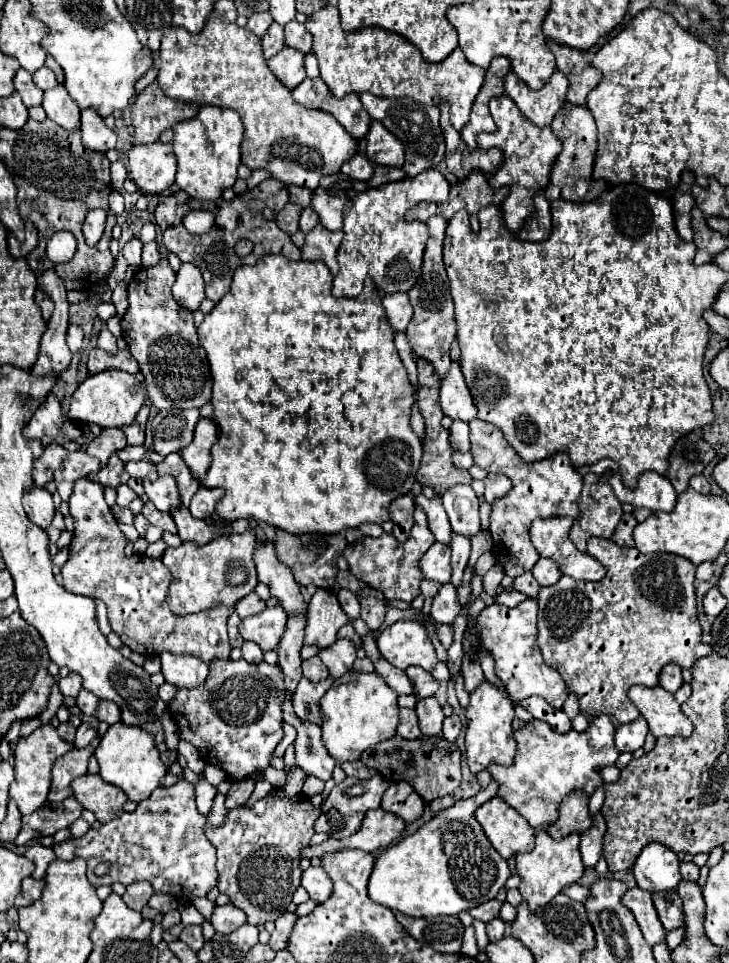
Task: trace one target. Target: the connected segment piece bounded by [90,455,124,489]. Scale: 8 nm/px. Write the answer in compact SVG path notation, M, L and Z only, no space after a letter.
M112 455L108 459L108 465L102 467L98 473L90 475L90 479L96 481L96 483L100 483L100 485L104 485L104 487L114 487L116 489L122 483L120 481L122 473L124 473L124 463L116 455Z

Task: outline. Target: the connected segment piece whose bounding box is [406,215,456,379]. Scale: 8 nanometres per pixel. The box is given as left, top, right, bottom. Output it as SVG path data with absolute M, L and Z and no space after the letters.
M440 215L430 217L428 221L430 227L430 239L426 243L426 251L424 251L424 265L422 265L422 275L416 283L416 287L412 287L412 291L408 291L410 303L414 307L414 317L406 329L406 337L414 349L414 353L418 357L424 357L432 363L434 371L440 375L440 379L446 377L446 371L450 369L450 343L456 339L456 319L454 319L454 303L450 297L450 289L448 289L448 277L446 277L446 269L442 263L442 241L444 241L444 231L446 231L446 219Z

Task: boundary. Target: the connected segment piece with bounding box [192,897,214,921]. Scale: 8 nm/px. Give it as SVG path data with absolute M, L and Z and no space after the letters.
M196 897L196 899L192 899L192 905L206 917L206 921L208 921L208 917L210 917L212 911L214 911L214 903L208 901L206 897Z

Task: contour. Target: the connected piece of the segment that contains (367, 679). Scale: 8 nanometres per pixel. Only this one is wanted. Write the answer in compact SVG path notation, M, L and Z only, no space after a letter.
M348 671L342 679L334 679L332 687L320 699L322 709L322 743L336 763L360 759L362 751L396 735L400 723L396 691L390 691L386 681L378 673Z

